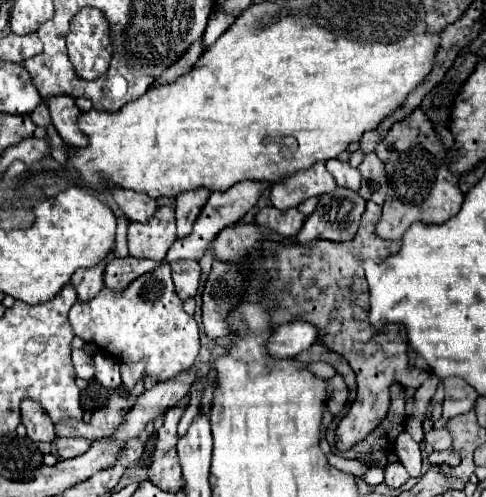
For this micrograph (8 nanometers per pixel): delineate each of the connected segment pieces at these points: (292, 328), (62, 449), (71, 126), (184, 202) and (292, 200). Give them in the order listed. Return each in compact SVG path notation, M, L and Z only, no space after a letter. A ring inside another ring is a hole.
M292 321L280 325L274 331L274 337L268 343L268 351L276 357L296 357L298 353L306 351L312 343L318 341L318 329L304 321Z
M58 439L56 441L56 451L62 459L72 459L72 457L78 457L82 453L86 453L90 449L90 441L88 439Z
M52 97L46 99L48 107L50 107L50 115L52 115L52 123L58 131L58 135L72 147L72 149L82 149L88 145L88 137L80 131L78 127L78 117L80 117L80 109L76 107L72 97Z
M198 187L192 191L184 191L176 197L176 223L178 223L178 237L188 235L192 231L192 223L200 213L200 207L208 201L210 191L206 187Z
M320 161L314 167L300 171L282 183L272 185L272 205L276 209L288 209L288 207L298 207L304 199L314 197L314 195L324 195L336 191L336 181L328 173L326 165Z

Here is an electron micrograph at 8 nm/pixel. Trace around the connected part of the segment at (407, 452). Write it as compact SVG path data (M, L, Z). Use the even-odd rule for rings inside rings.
M402 431L402 433L396 437L394 453L396 453L398 459L404 463L404 467L408 469L408 473L410 473L412 477L420 477L420 465L422 465L420 447L418 447L418 443L410 437L408 431Z

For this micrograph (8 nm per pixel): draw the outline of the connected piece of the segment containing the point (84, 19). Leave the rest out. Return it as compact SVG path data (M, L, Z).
M84 7L70 23L66 37L68 57L78 77L98 79L106 73L112 59L112 45L108 37L108 21L102 11Z

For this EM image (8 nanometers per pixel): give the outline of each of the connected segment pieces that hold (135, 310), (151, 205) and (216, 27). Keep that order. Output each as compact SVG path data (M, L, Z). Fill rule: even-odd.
M162 263L158 269L134 279L120 293L104 287L94 299L78 301L70 309L68 319L76 337L98 345L114 359L124 363L146 359L144 373L146 377L154 377L158 383L174 379L182 371L190 369L200 351L198 323L182 309L168 263Z
M110 187L114 201L118 203L118 207L122 209L122 213L130 219L130 221L146 221L152 217L152 211L156 211L158 203L156 199L150 199L144 193L132 191L132 189L122 189L122 187Z
M216 11L212 15L212 19L208 21L208 27L204 31L204 37L202 37L202 47L204 51L216 43L216 39L228 29L228 23L224 23L224 15L220 15L220 11Z

